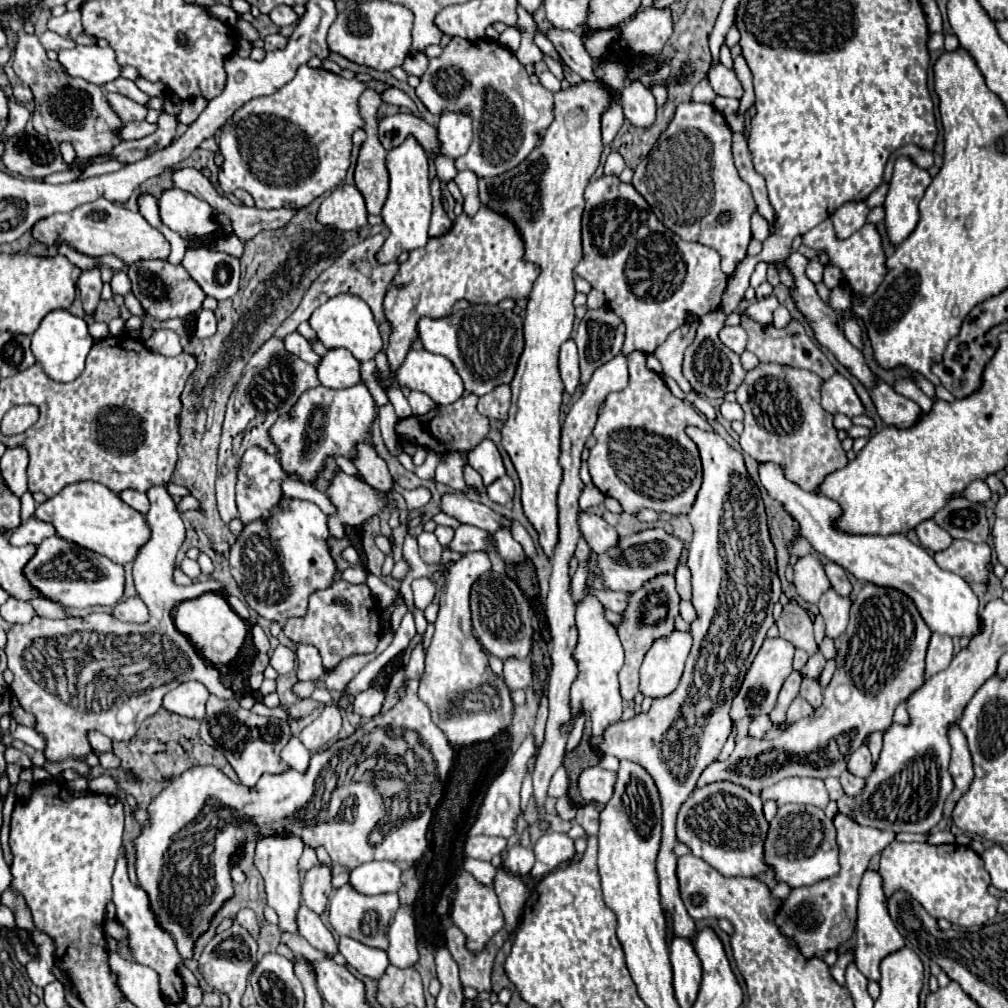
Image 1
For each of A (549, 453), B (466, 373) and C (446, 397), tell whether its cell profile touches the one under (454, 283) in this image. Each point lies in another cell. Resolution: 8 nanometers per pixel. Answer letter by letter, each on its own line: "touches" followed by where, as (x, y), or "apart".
A: touches (523, 242)
B: touches (431, 318)
C: touches (400, 365)

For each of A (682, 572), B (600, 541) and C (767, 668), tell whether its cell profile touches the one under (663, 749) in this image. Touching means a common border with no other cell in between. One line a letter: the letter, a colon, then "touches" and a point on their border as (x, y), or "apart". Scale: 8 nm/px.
A: touches (690, 580)
B: apart
C: touches (736, 694)

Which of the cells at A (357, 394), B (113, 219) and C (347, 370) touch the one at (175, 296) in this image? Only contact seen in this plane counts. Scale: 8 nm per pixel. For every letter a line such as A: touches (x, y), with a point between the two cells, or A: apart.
A: apart
B: touches (148, 259)
C: apart

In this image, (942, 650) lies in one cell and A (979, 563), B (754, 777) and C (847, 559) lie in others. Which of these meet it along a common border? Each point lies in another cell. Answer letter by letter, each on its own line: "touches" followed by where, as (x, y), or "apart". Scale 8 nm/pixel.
A: apart
B: touches (925, 656)
C: touches (943, 634)

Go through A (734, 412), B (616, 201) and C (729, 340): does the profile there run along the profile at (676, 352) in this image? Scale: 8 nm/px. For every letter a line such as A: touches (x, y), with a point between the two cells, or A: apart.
A: apart
B: touches (675, 329)
C: apart

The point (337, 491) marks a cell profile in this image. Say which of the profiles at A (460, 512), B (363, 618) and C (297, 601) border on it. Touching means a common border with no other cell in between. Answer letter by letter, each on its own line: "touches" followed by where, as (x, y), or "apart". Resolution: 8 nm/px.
A: apart
B: apart
C: touches (328, 526)

